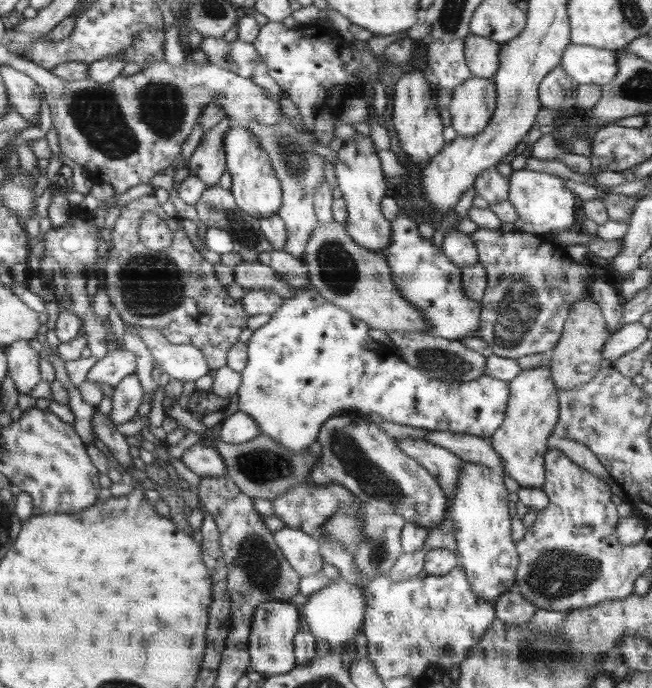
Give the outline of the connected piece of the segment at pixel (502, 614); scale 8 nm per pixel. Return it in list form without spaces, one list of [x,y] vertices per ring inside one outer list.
[[[512,591],[498,597],[494,606],[495,616],[506,626],[528,624],[537,610],[535,604]]]

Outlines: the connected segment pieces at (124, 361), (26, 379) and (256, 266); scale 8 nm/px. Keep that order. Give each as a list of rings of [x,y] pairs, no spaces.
[[[116,349],[92,366],[86,375],[86,382],[106,383],[116,386],[128,373],[132,374],[136,370],[136,354],[132,354],[126,349]]]
[[[18,339],[8,346],[6,357],[10,379],[14,381],[18,394],[30,391],[42,380],[40,376],[40,353],[30,346],[30,339]]]
[[[242,261],[234,270],[234,282],[247,289],[274,291],[284,298],[294,296],[295,288],[280,280],[279,275],[270,265],[258,261]]]

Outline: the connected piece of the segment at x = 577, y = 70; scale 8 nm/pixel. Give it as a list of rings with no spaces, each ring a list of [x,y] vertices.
[[[570,43],[561,58],[561,68],[578,85],[604,85],[617,72],[617,53],[605,48]]]

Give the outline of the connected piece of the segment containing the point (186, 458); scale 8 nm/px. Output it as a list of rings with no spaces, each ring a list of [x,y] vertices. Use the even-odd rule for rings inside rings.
[[[198,443],[183,452],[180,458],[198,476],[220,476],[226,473],[226,463],[212,445]]]

